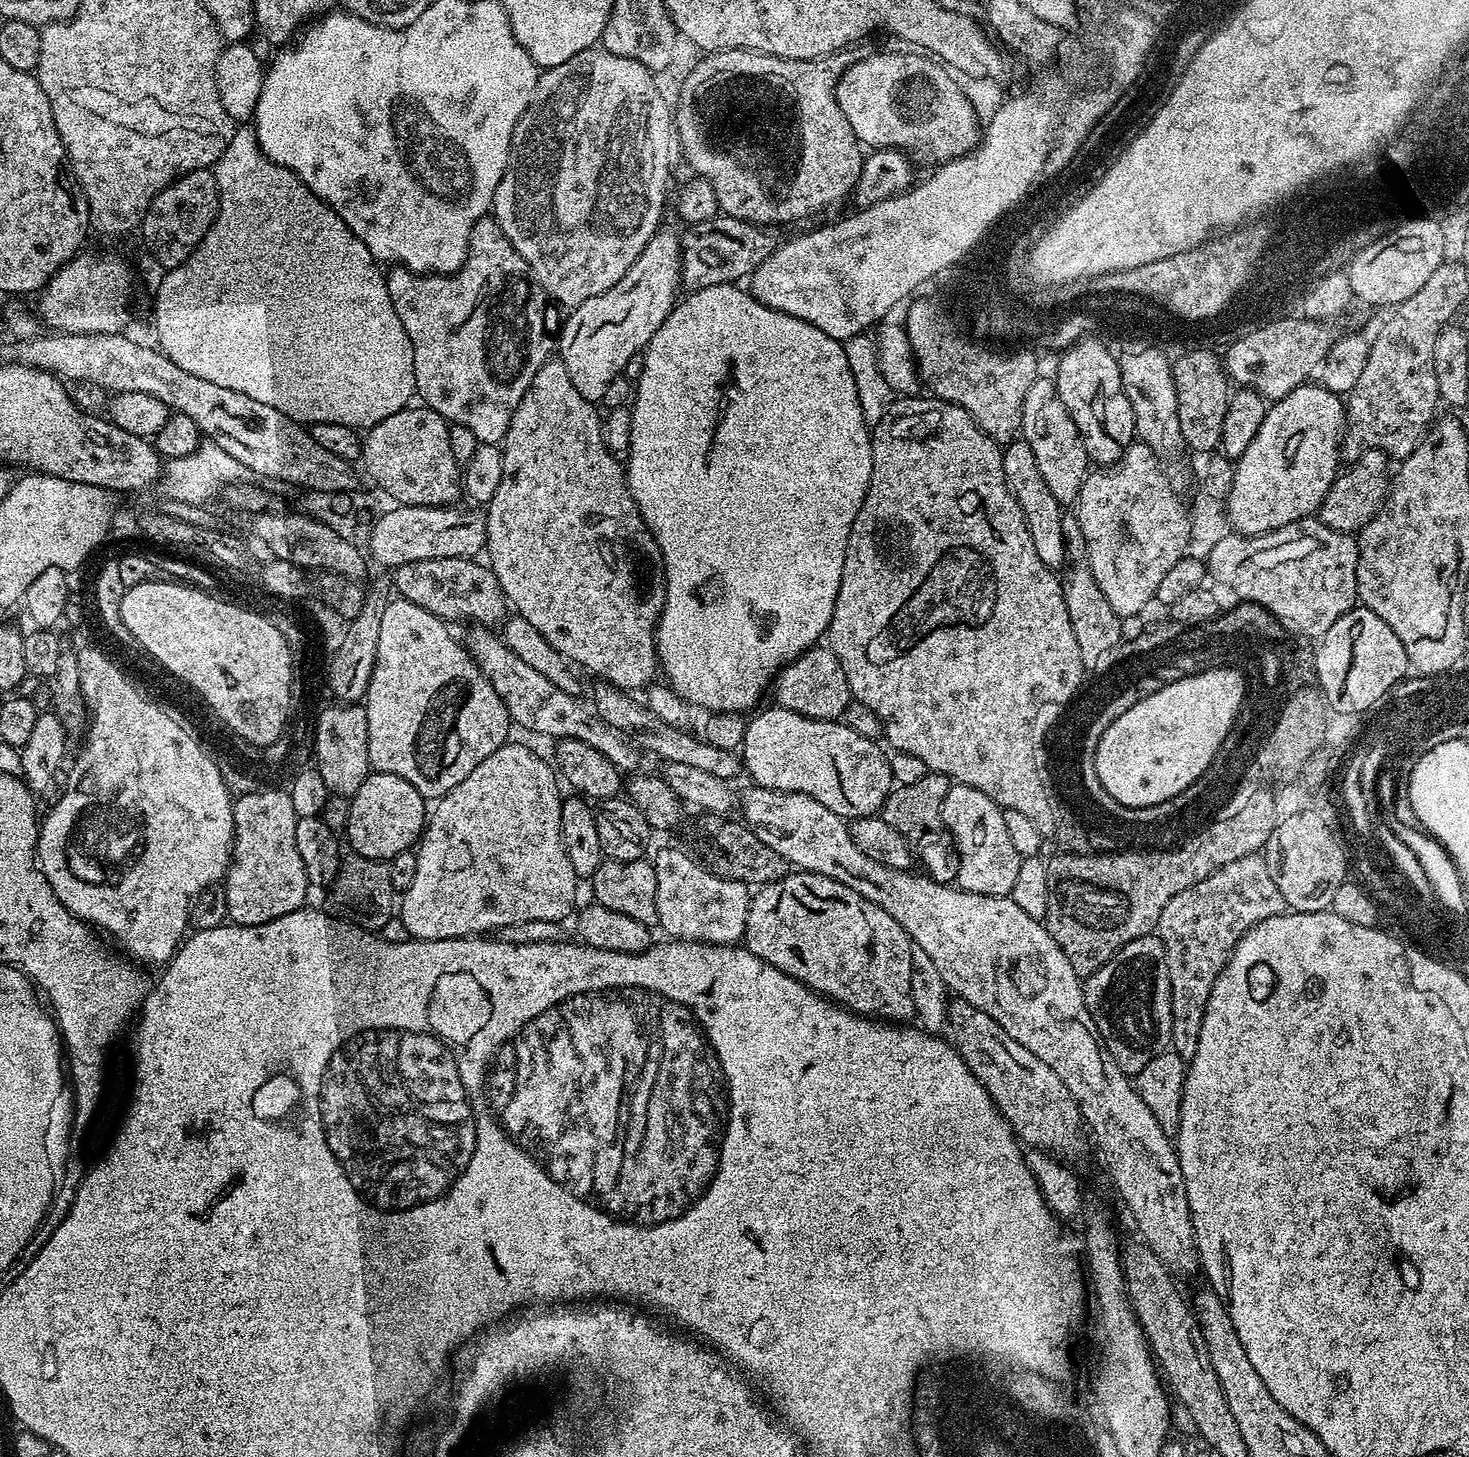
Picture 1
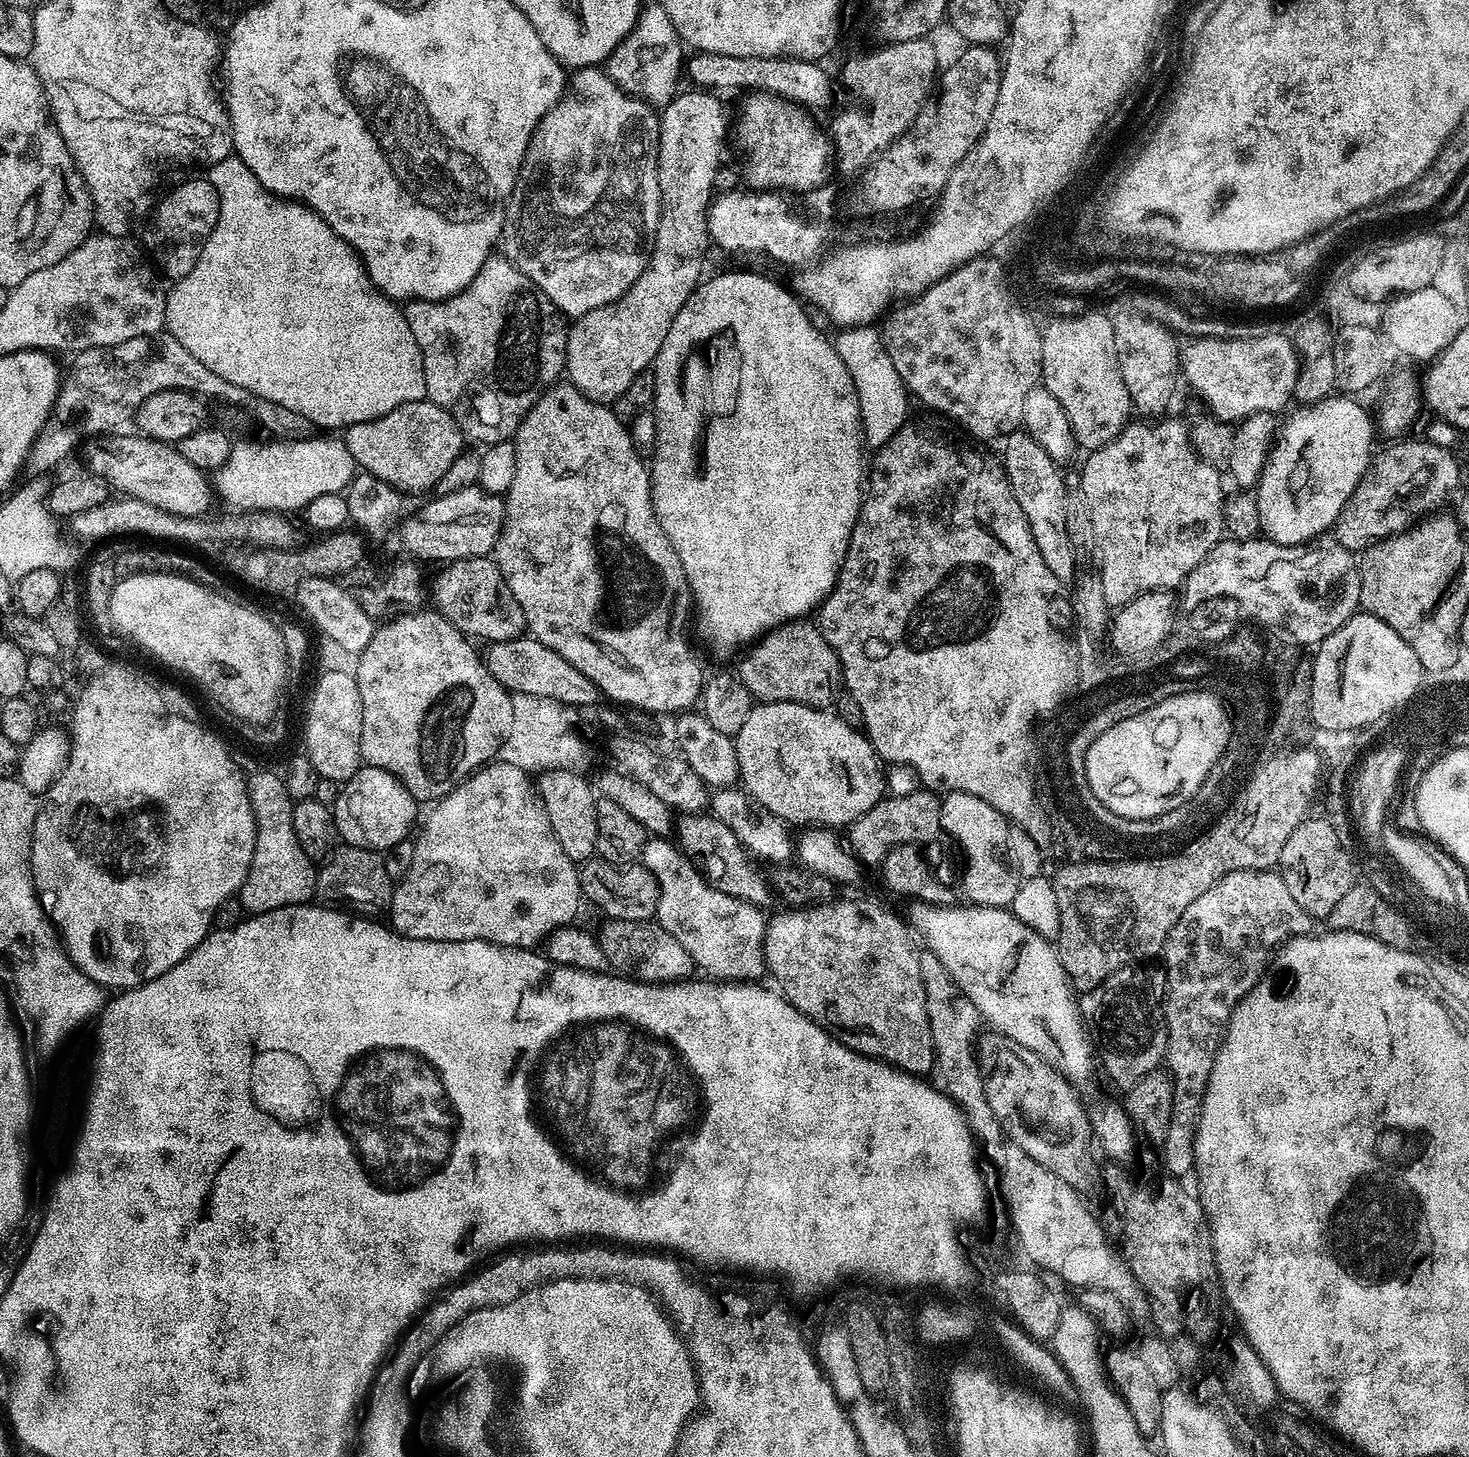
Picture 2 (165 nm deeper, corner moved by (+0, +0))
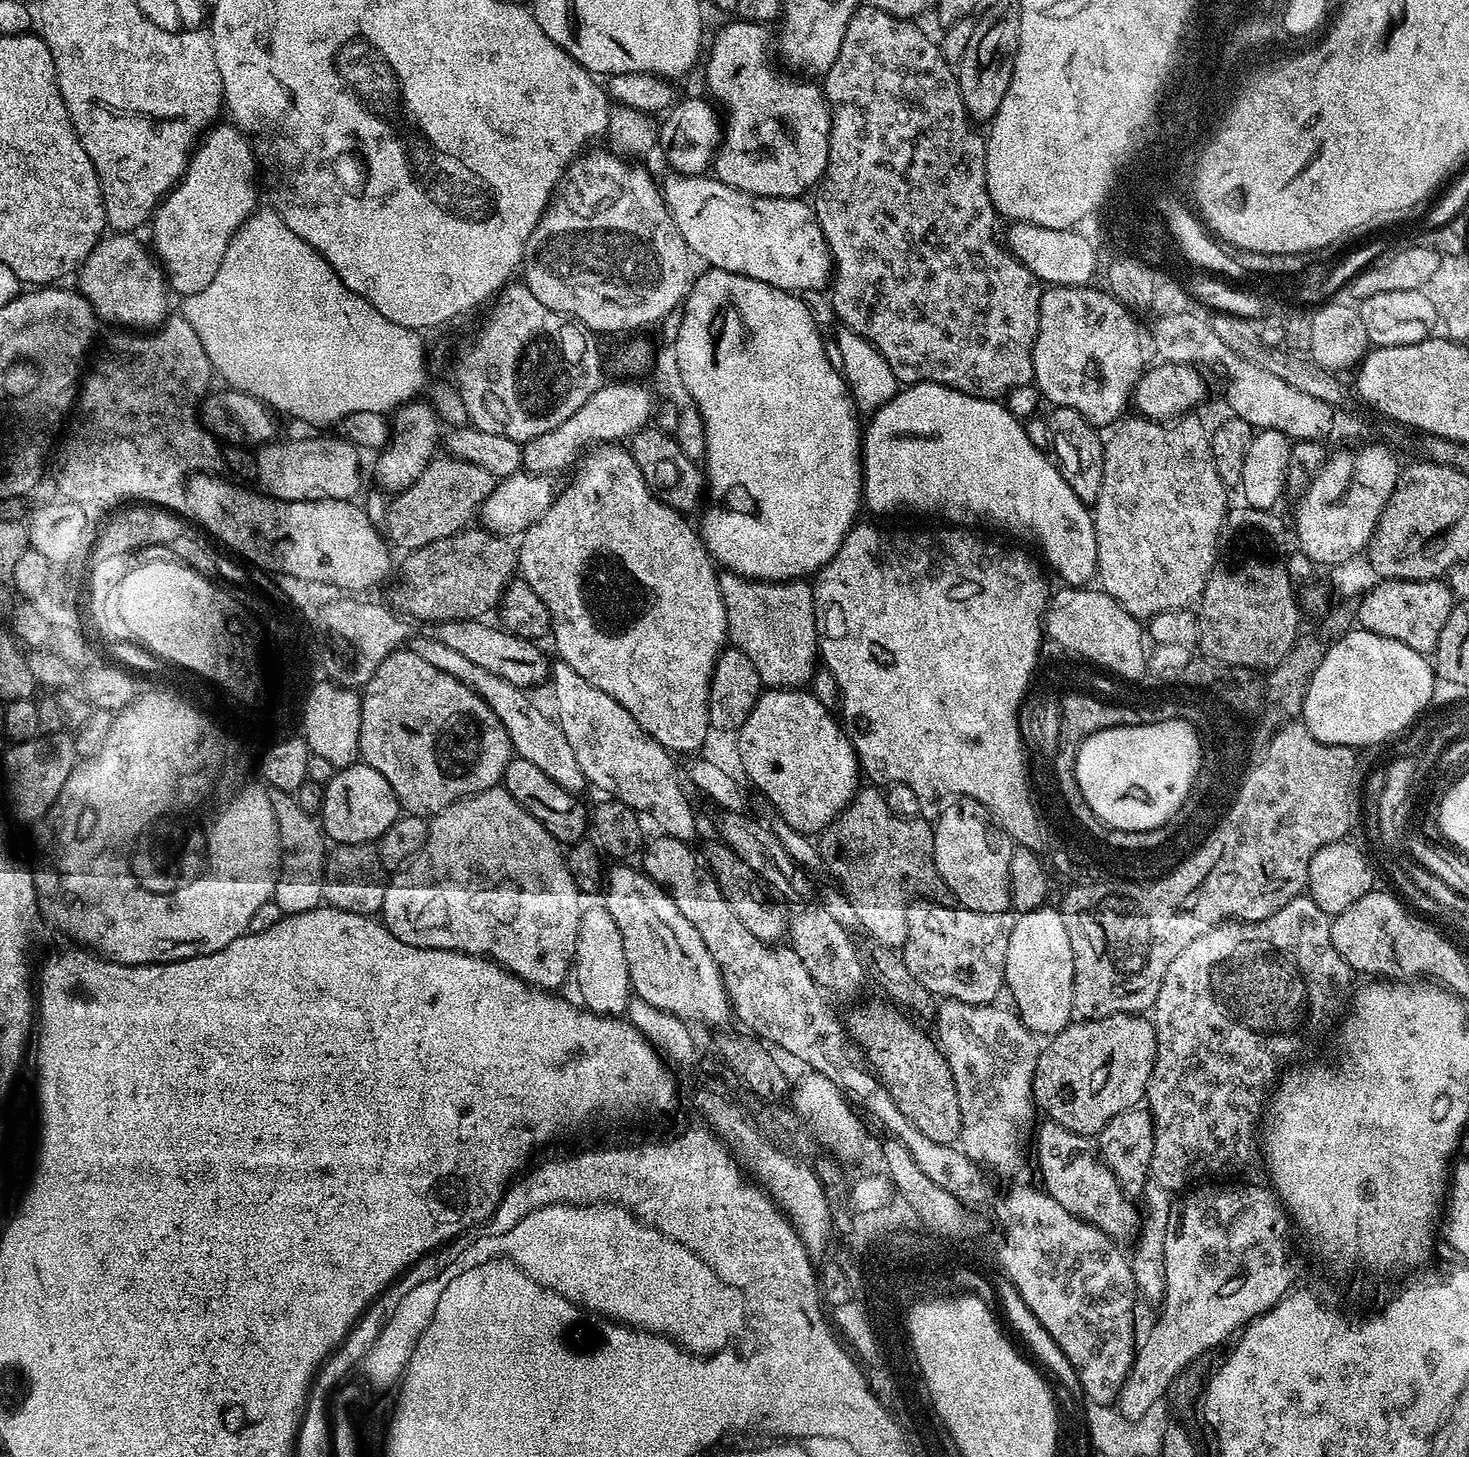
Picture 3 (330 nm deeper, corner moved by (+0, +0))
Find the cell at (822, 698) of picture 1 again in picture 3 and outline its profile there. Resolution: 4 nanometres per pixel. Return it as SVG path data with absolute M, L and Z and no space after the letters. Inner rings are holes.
M727 570L721 571L719 577L728 619L728 640L754 662L761 685L769 689L803 689L818 667L812 584L804 578L749 580Z

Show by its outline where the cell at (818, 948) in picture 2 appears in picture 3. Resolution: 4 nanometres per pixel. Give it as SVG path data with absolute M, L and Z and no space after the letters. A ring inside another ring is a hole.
M885 1003L864 1004L854 1009L852 1017L846 1020L848 1034L858 1047L864 1049L877 1080L890 1090L890 1098L894 1098L898 1110L902 1110L902 1114L906 1114L906 1118L934 1142L955 1145L960 1139L962 1115L947 1058L937 1041L931 1035L928 1037L911 1015Z

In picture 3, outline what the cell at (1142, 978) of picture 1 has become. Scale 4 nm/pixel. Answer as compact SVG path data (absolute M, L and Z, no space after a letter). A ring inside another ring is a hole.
M1123 1012L1097 1020L1077 1019L1047 1042L1040 1050L1032 1092L1035 1107L1047 1119L1092 1138L1114 1114L1145 1099L1156 1057L1156 1035L1147 1015Z

